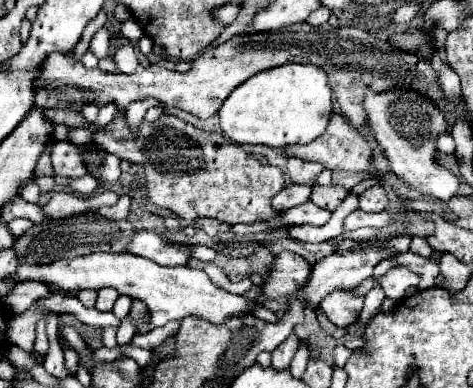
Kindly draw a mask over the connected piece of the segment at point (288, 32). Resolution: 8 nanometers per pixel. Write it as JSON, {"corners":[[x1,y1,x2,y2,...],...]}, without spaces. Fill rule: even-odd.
{"corners":[[306,21,282,27,280,31,272,33,238,33,230,37,226,43,208,47,204,53,200,53,186,73,172,71,162,65,138,67,138,71,130,75,106,73,98,67,86,69,80,61,74,61,70,55,50,53,40,65,38,79,34,81,34,107,80,111,86,103,98,107,116,103,116,107,124,111,134,101,154,97,166,107,180,107,202,119,208,119,218,111,226,95,230,95,230,91,238,87,238,83,244,83,256,71,264,71,282,63,320,65,330,77,330,87,338,101,340,111,348,117,354,129,358,129,366,121,366,113,362,109,364,85,372,85,374,91,386,91,390,87,414,87,416,91,422,91,426,97,434,99,442,107,446,119,450,119,450,125,454,123,456,117,456,111,452,111,442,99,438,75,428,61,422,61,416,55,408,55,392,47,388,41,376,39,374,35,358,27,350,27,350,31,344,31,342,27,330,29,314,27,308,25]]}

